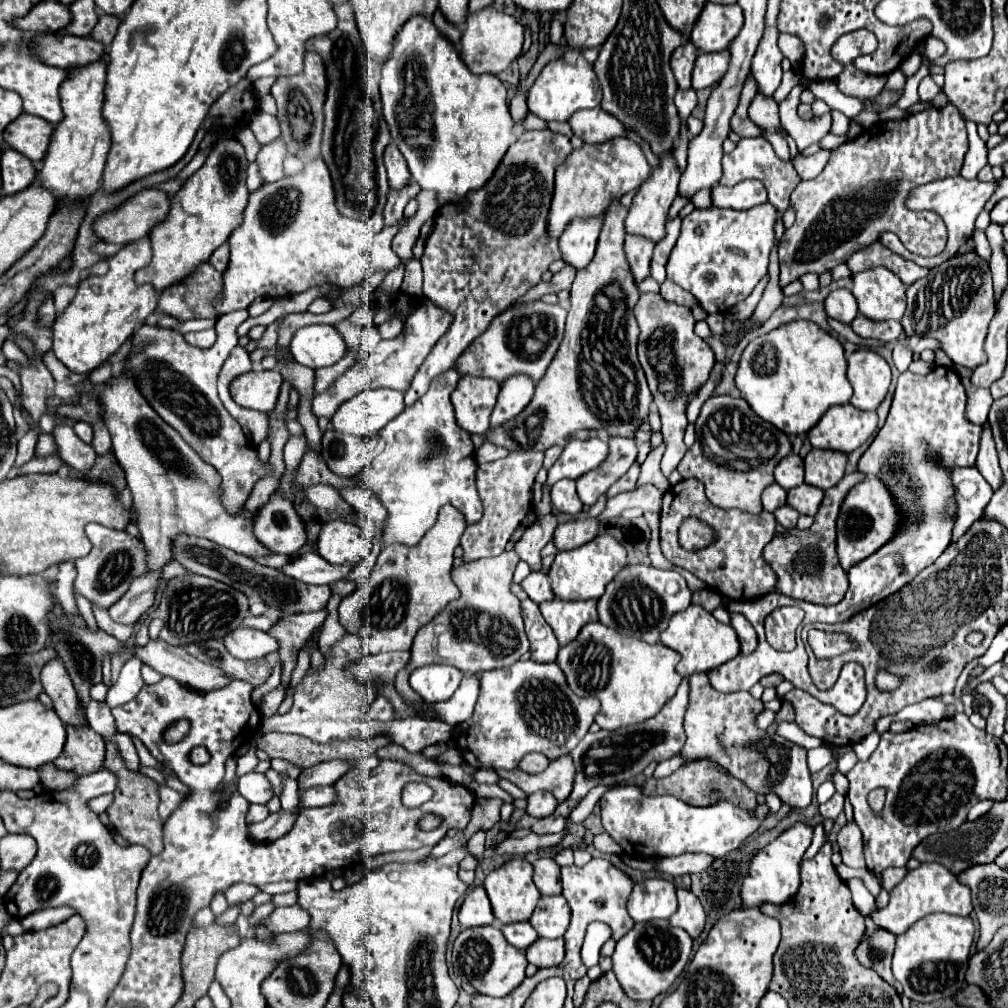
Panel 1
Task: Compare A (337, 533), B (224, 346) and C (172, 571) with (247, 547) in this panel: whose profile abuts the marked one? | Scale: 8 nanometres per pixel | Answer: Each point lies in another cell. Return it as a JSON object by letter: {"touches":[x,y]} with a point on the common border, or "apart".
{"A":"apart","B":{"touches":[185,441]},"C":{"touches":[163,568]}}

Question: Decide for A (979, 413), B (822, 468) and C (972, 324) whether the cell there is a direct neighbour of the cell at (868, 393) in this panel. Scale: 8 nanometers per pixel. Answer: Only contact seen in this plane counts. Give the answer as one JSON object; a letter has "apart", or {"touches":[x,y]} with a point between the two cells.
{"A":"apart","B":"apart","C":"apart"}

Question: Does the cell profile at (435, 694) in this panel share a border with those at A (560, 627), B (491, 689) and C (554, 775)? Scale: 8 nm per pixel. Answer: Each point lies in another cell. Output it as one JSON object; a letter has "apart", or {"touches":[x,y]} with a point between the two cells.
{"A":"apart","B":"apart","C":"apart"}

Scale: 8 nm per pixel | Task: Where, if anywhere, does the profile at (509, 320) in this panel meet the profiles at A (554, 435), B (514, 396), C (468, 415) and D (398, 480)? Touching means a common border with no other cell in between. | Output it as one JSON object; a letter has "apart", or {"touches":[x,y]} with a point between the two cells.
{"A":{"touches":[558,347]},"B":{"touches":[520,374]},"C":{"touches":[483,378]},"D":{"touches":[459,370]}}

